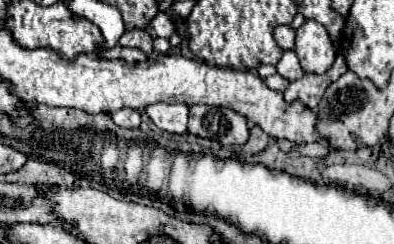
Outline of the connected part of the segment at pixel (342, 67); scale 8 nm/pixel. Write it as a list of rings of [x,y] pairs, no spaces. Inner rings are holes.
[[[339,55],[337,57],[339,61],[323,75],[313,75],[313,73],[305,73],[303,77],[295,79],[289,83],[289,87],[285,89],[285,101],[303,101],[309,109],[317,109],[325,89],[337,79],[341,77],[345,71],[347,71],[347,63],[345,63],[345,57]]]

